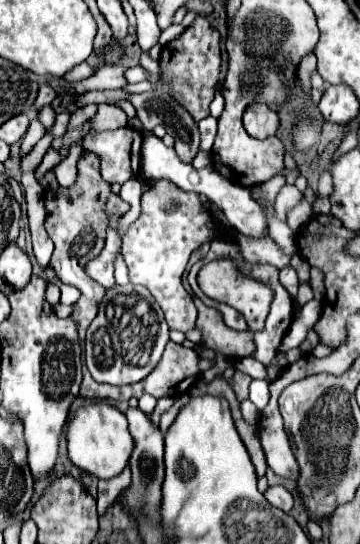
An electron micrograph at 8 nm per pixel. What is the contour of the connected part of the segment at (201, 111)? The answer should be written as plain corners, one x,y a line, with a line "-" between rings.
196,17
194,23
180,37
162,47
160,67
170,79
170,93
192,115
194,121
200,121
210,115
208,105
212,103
216,93
220,65
220,33
214,27
210,27
210,23
204,17

